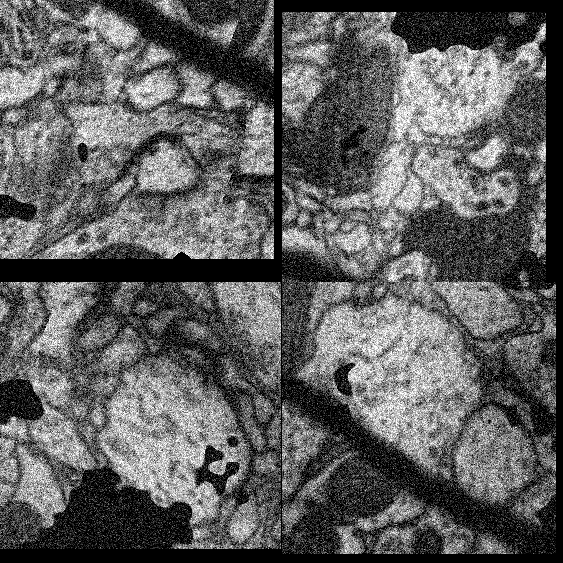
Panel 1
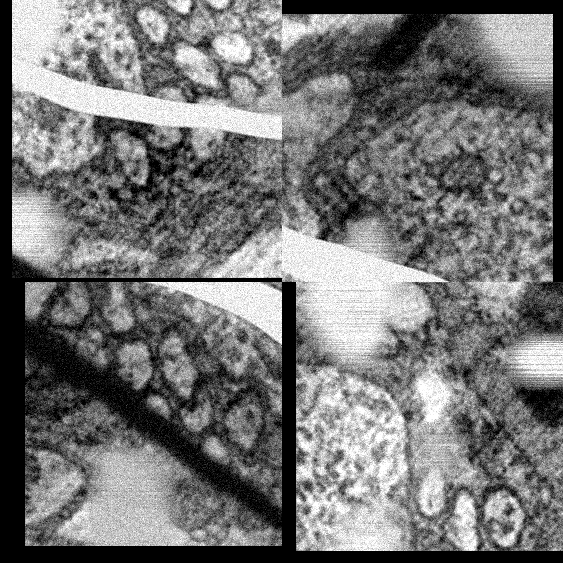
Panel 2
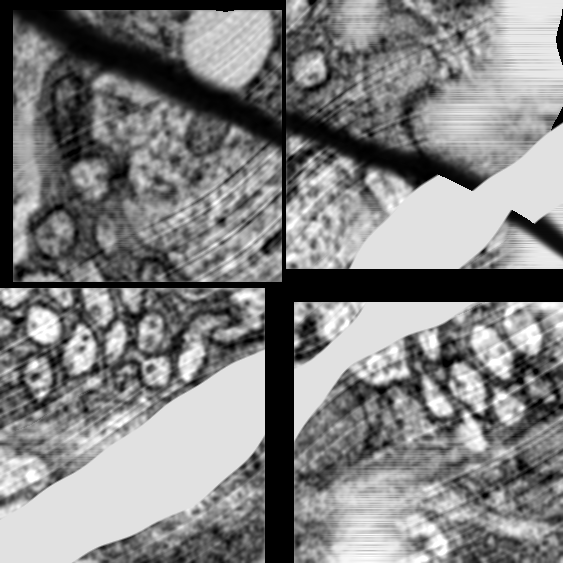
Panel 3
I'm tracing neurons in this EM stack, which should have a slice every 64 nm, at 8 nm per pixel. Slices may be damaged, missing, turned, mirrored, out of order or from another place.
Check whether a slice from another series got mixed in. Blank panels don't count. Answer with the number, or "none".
1

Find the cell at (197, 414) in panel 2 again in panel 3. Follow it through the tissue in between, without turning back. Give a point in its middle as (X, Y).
(150, 326)

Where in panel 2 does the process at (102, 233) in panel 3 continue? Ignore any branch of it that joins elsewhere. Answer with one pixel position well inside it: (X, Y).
(116, 310)

